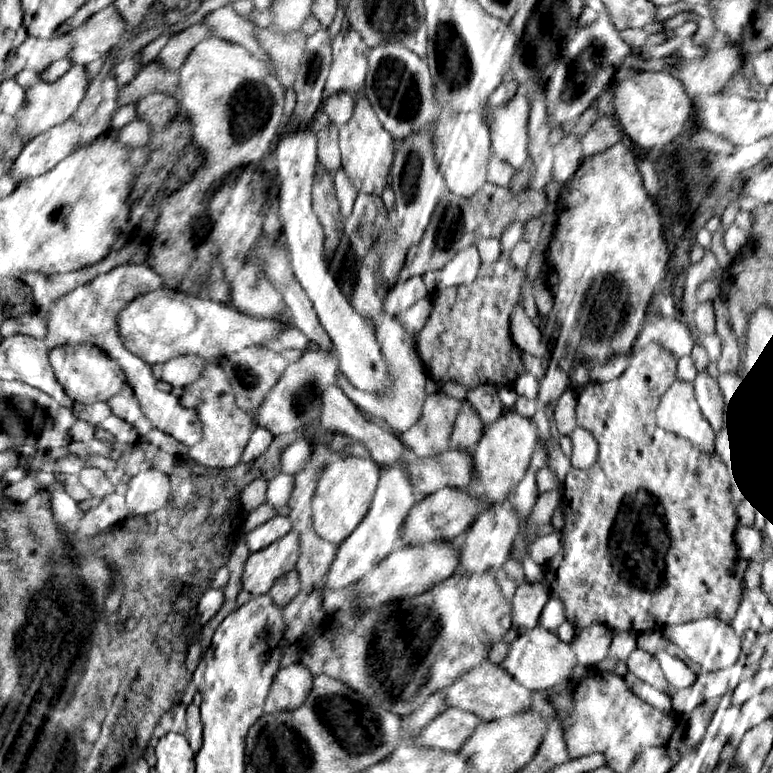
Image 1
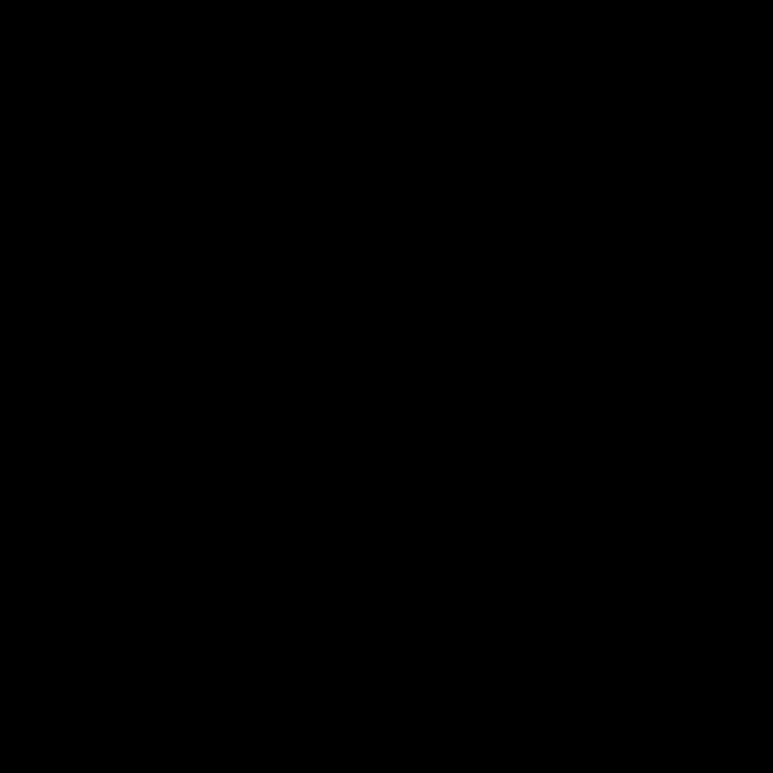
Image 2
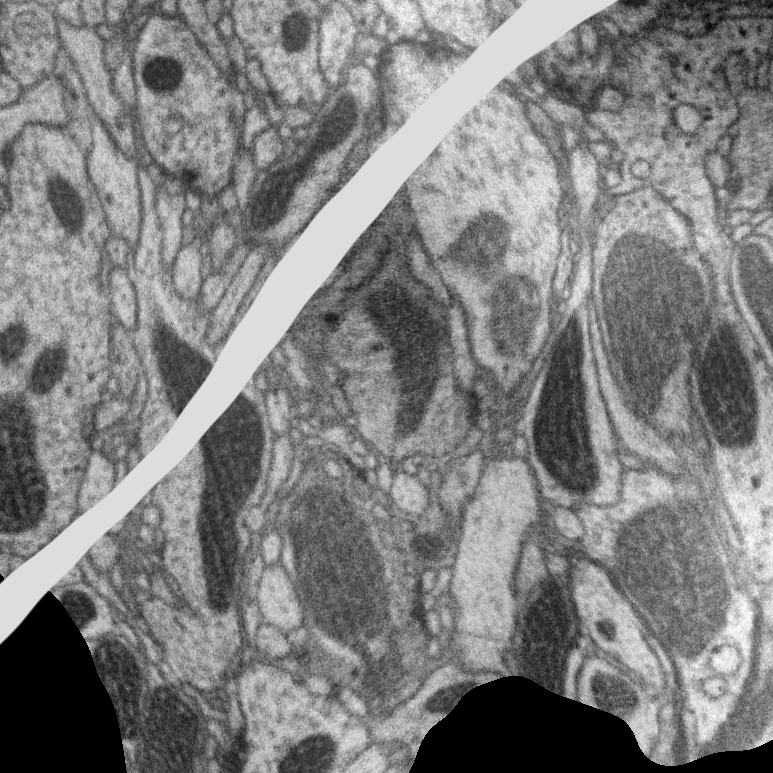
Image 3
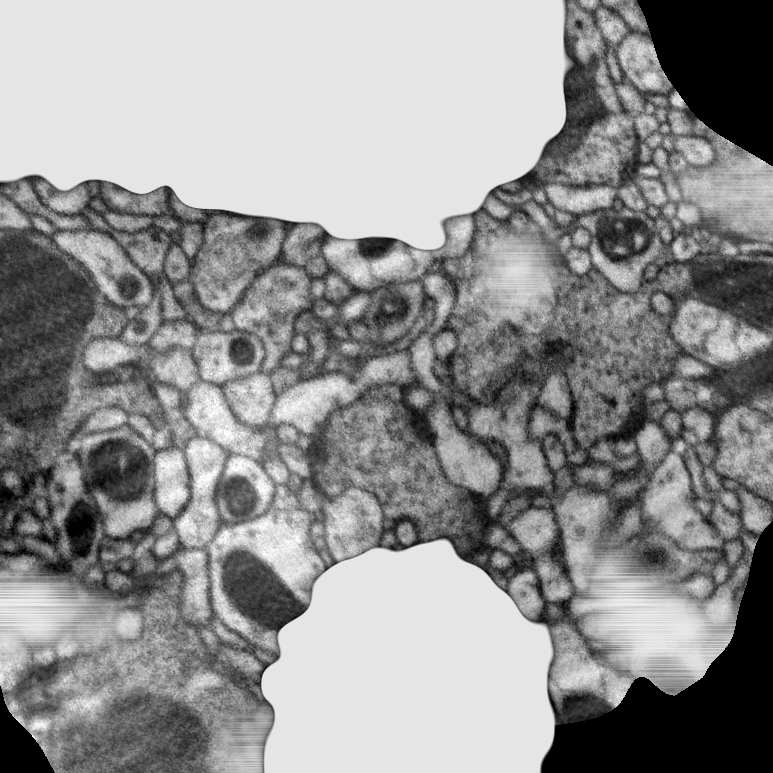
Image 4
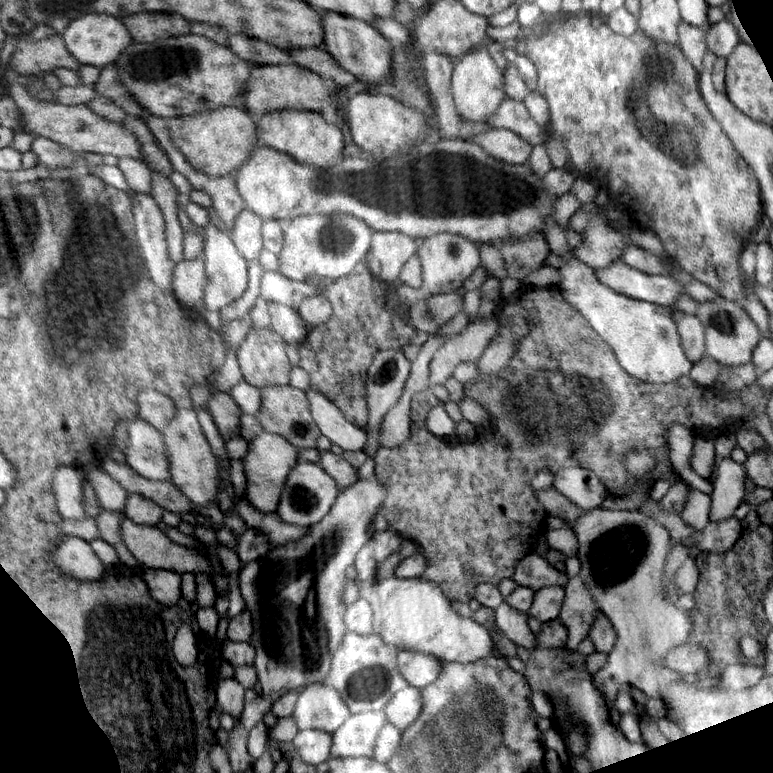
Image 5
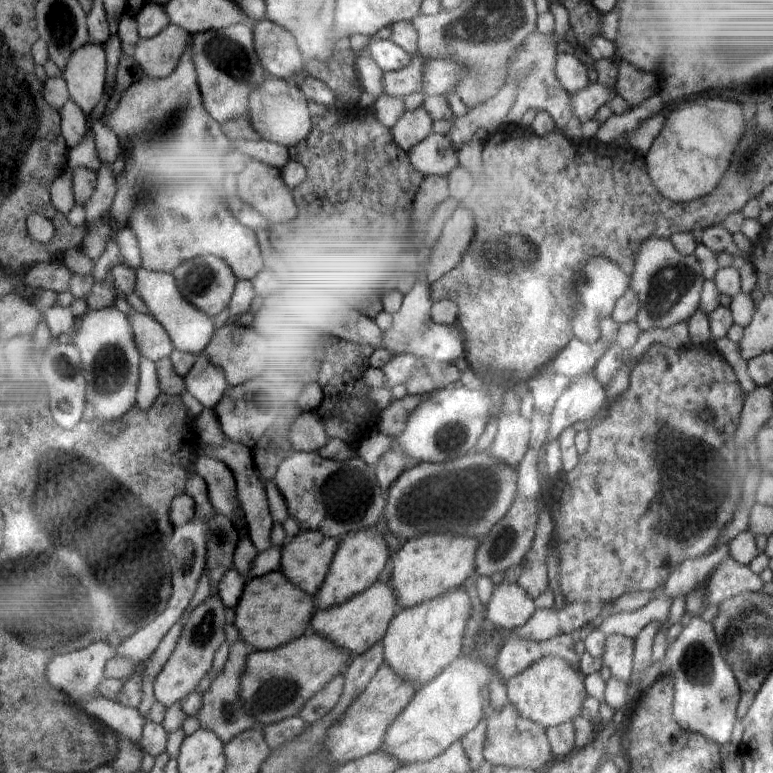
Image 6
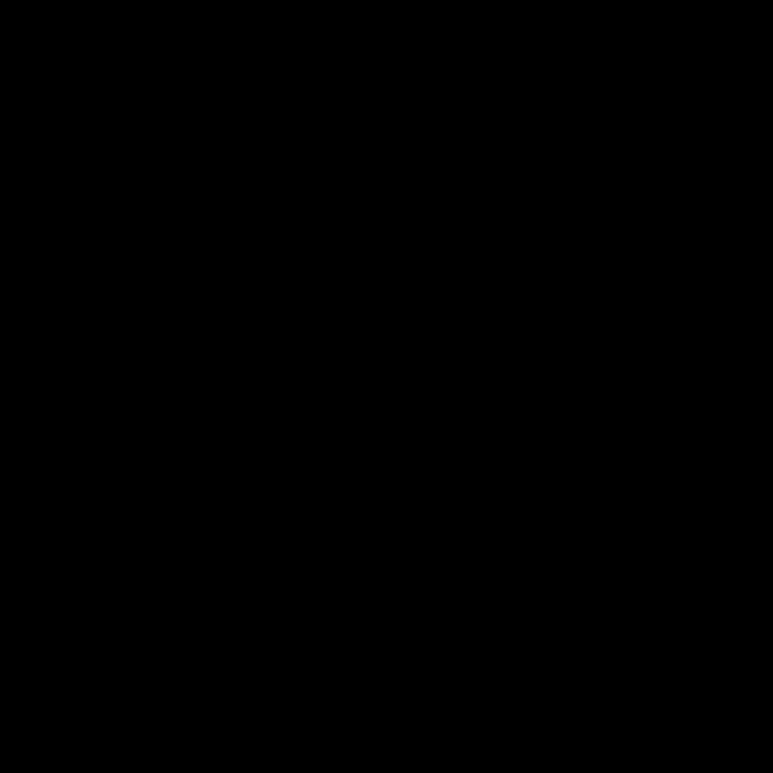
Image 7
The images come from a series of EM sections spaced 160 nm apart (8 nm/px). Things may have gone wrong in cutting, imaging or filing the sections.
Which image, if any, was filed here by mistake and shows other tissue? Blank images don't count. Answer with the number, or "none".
3

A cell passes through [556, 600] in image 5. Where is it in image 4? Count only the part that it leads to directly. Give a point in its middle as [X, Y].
[526, 605]

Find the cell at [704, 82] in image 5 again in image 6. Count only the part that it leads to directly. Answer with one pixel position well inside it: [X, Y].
[758, 408]

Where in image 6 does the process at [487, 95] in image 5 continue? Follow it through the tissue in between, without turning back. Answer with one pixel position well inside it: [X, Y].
[509, 606]

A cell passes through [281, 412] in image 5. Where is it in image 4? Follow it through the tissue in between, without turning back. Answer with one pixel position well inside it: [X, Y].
[252, 397]

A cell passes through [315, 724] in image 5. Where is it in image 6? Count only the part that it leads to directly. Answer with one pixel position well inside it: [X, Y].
[159, 55]

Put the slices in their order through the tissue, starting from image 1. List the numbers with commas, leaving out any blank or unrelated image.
1, 4, 6, 5

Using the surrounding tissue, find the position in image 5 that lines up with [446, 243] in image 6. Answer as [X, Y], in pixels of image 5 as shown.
[521, 434]

